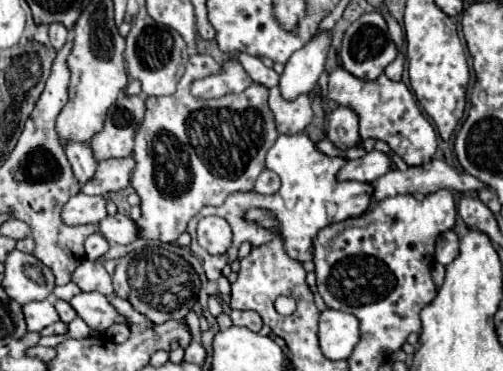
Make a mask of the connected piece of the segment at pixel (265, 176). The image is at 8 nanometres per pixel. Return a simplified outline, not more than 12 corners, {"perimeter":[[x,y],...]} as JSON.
{"perimeter":[[273,171],[257,177],[255,191],[271,195],[281,185]]}

